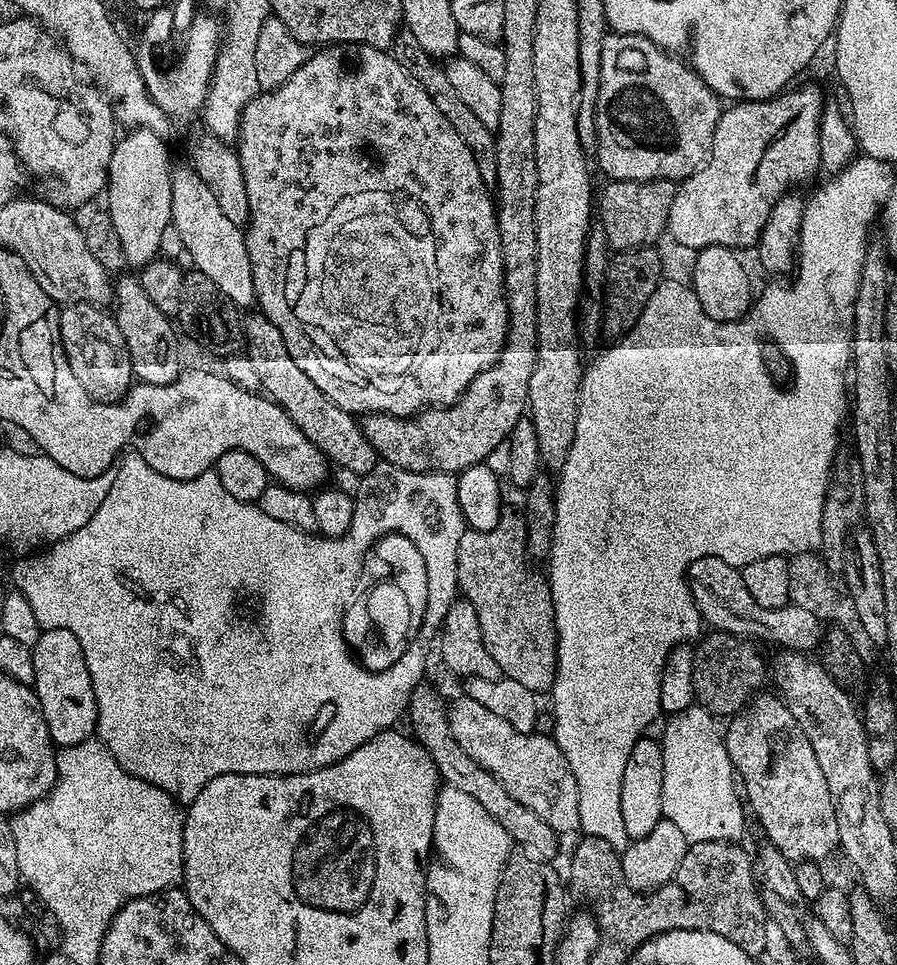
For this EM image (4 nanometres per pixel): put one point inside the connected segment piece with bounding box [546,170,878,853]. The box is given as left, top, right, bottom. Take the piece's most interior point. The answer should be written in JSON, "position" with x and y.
{"position":[685,448]}

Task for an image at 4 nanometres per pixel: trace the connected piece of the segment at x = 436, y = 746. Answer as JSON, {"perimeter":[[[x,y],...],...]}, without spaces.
{"perimeter":[[[422,682],[412,691],[412,697],[408,699],[406,720],[412,723],[411,735],[428,751],[430,758],[434,758],[434,766],[439,770],[441,781],[447,787],[455,788],[462,794],[470,794],[474,802],[486,806],[486,814],[494,818],[498,826],[502,826],[502,830],[512,841],[520,843],[521,840],[528,847],[525,848],[527,855],[545,862],[555,861],[557,832],[546,826],[546,822],[542,822],[542,818],[538,818],[534,810],[522,806],[522,802],[511,796],[506,786],[502,786],[502,782],[494,778],[494,774],[490,774],[490,770],[478,766],[478,762],[474,762],[474,758],[470,758],[470,754],[466,754],[466,750],[462,750],[462,746],[454,742],[446,700],[443,700],[434,689],[427,688],[427,683]]]}

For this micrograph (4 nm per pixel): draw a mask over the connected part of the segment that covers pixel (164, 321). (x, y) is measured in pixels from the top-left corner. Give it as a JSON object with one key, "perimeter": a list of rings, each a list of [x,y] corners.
{"perimeter":[[[124,274],[119,277],[120,285],[115,285],[114,300],[116,296],[115,318],[118,330],[122,330],[122,338],[126,342],[126,350],[130,350],[130,362],[132,363],[132,375],[141,384],[153,384],[154,386],[162,386],[174,382],[180,377],[182,365],[180,365],[180,344],[176,341],[177,329],[174,327],[173,321],[166,315],[162,314],[162,310],[158,310],[158,306],[154,306],[154,302],[150,302],[150,298],[146,298],[146,290],[142,290],[139,279],[135,275],[128,276]]]}

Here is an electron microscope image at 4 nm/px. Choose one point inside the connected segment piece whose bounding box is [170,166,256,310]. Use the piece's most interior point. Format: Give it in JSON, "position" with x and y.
{"position":[218,248]}

